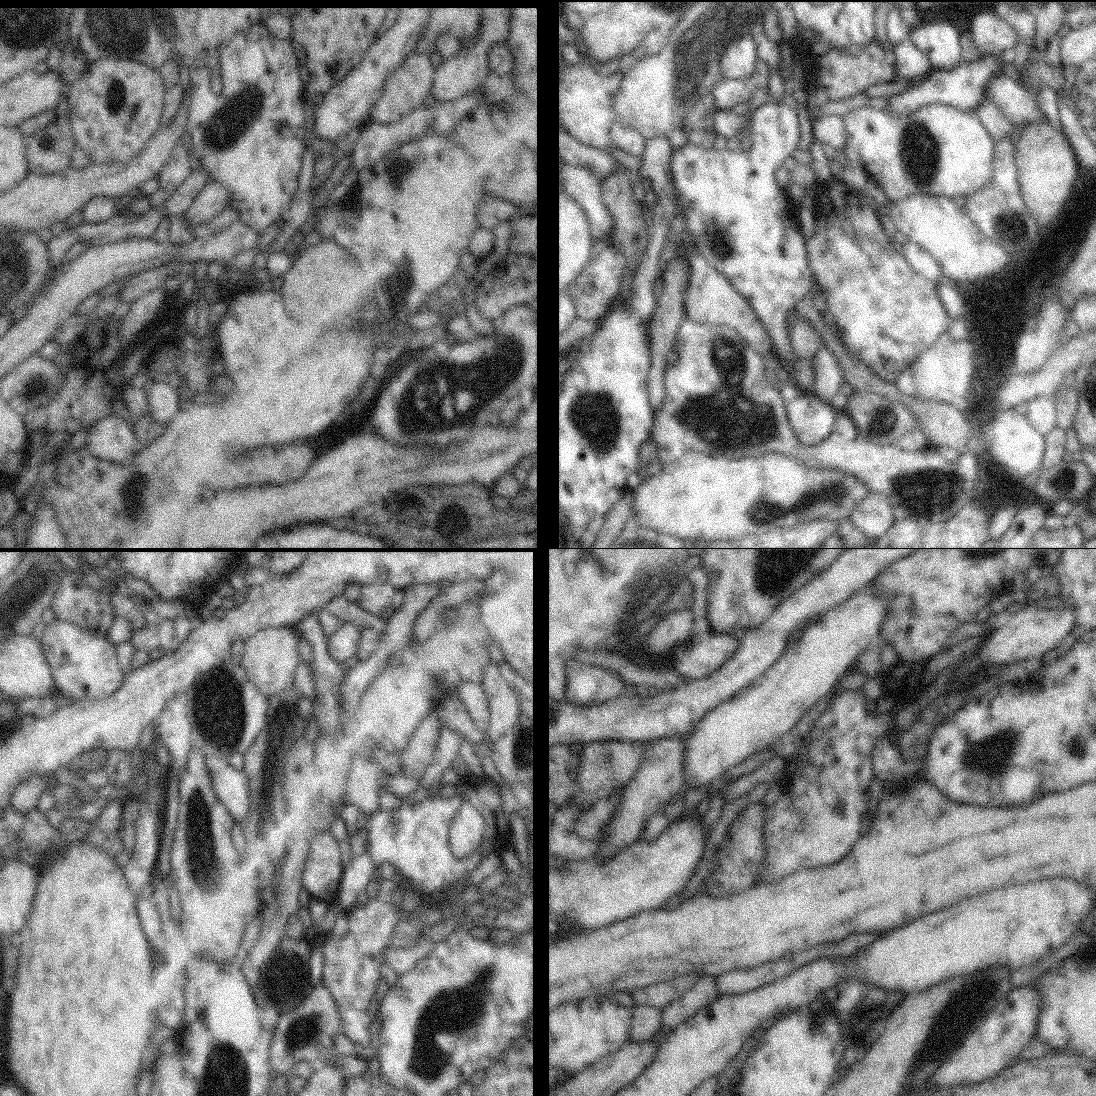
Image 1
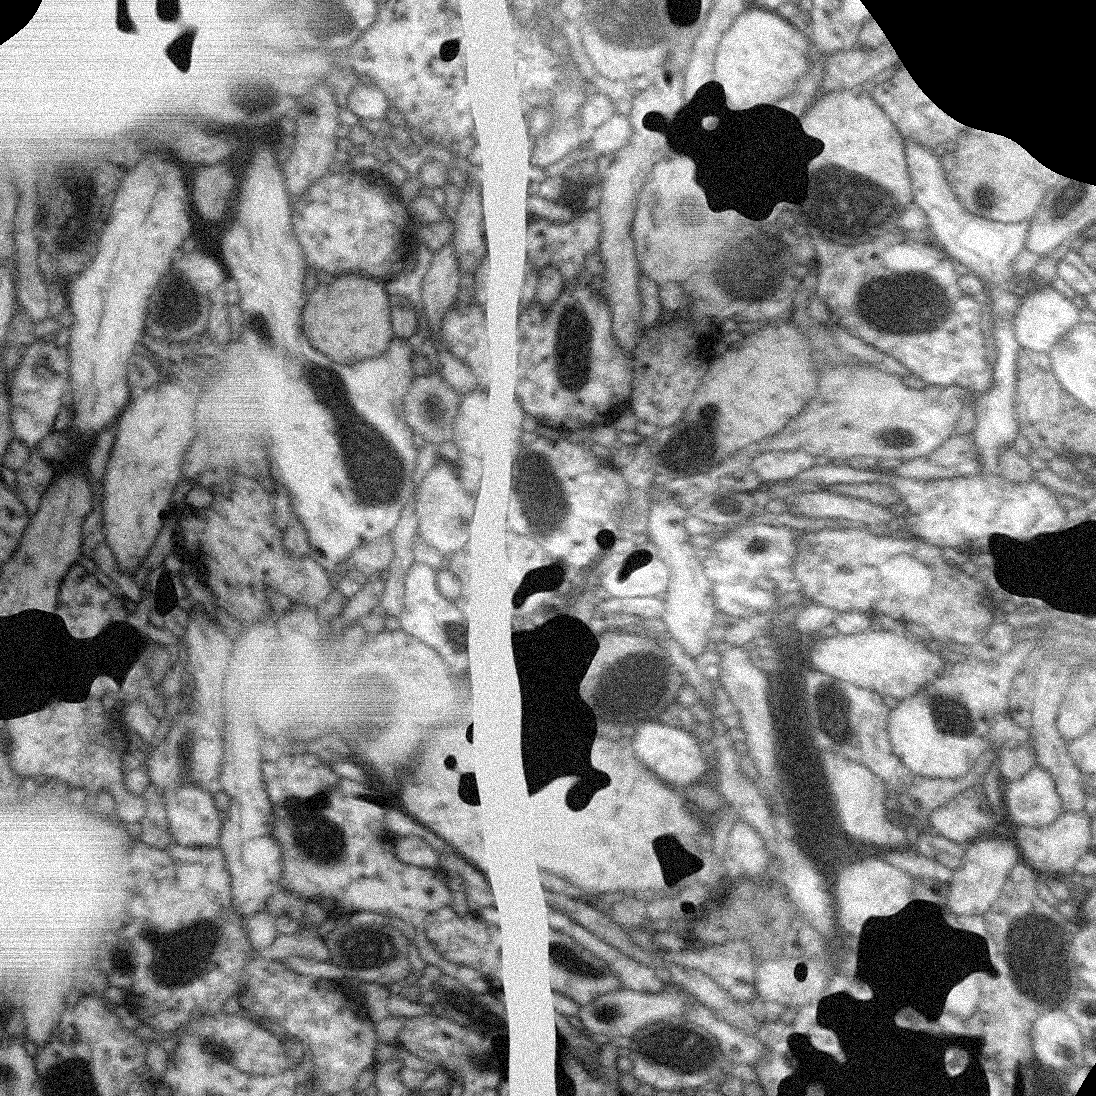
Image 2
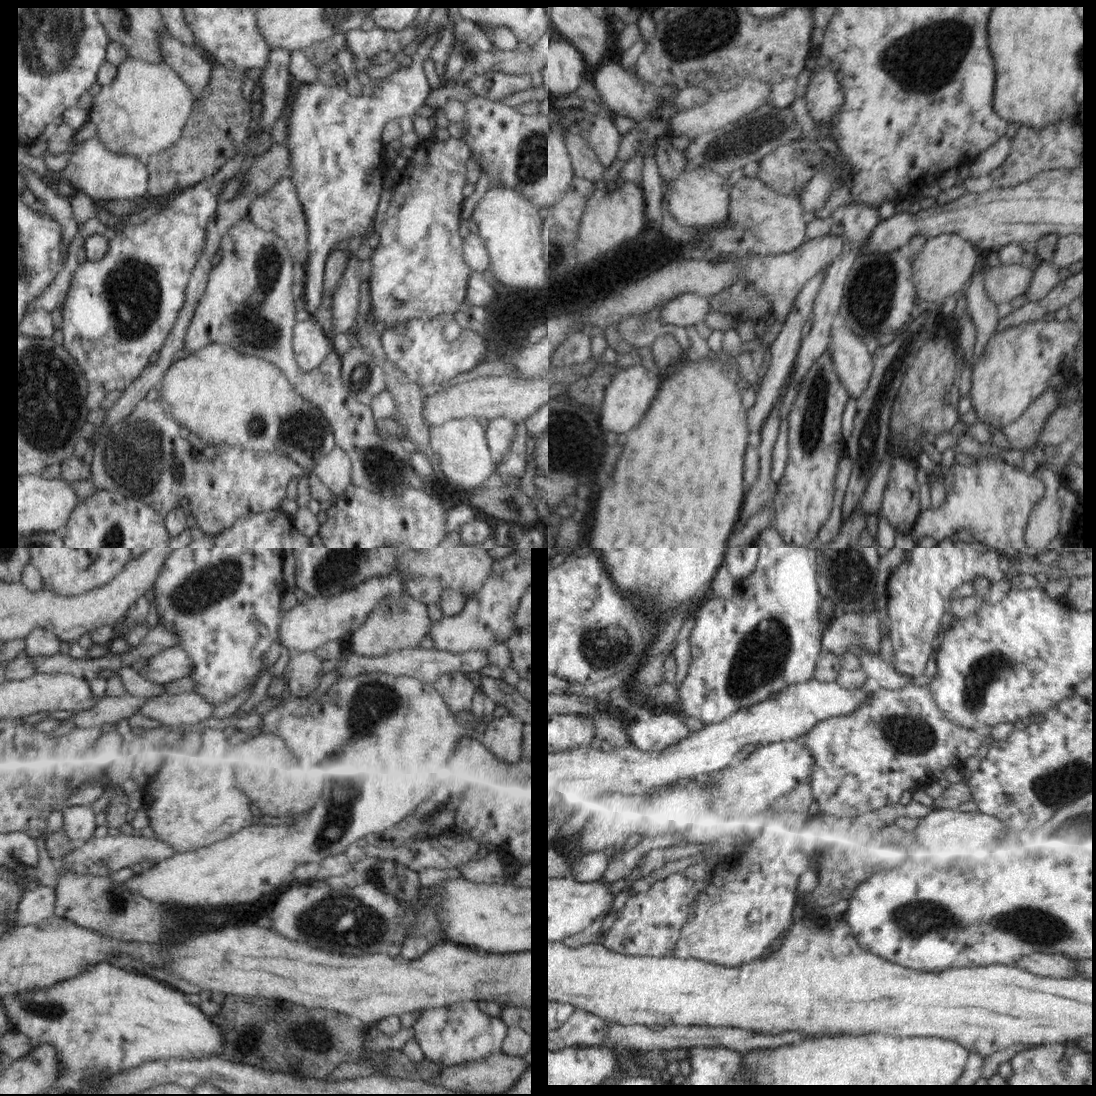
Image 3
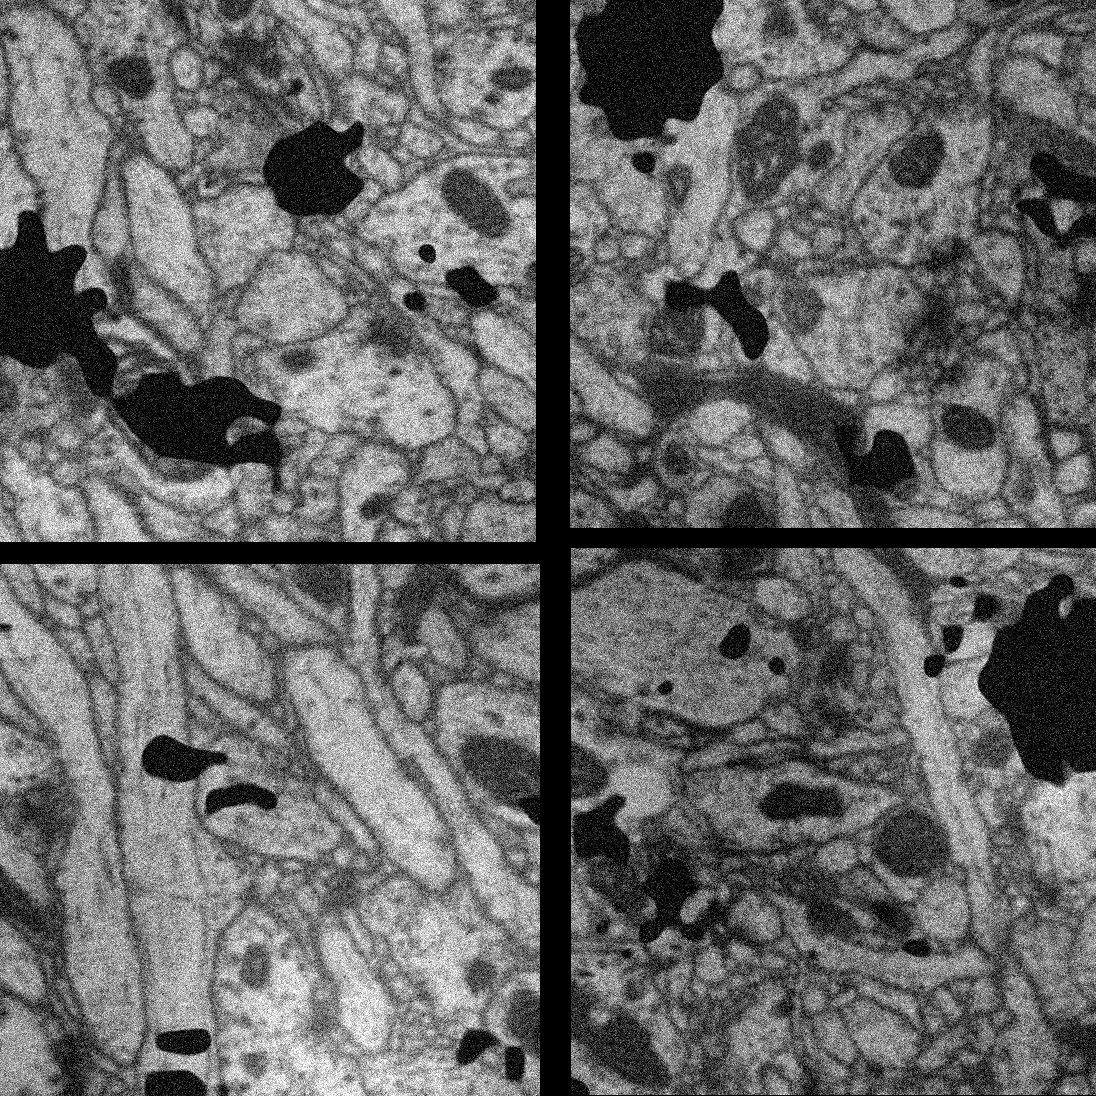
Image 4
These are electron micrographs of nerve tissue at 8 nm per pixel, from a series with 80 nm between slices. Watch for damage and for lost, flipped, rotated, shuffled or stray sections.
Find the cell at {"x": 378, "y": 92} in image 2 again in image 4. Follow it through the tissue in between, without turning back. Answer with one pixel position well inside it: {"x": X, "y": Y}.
{"x": 200, "y": 121}

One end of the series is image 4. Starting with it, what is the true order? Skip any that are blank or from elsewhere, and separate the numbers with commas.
4, 1, 3, 2

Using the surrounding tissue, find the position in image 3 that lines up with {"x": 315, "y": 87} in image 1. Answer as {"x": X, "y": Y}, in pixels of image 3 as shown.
{"x": 297, "y": 589}

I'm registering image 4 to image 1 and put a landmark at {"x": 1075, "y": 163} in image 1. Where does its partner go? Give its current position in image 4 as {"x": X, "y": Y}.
{"x": 944, "y": 581}

